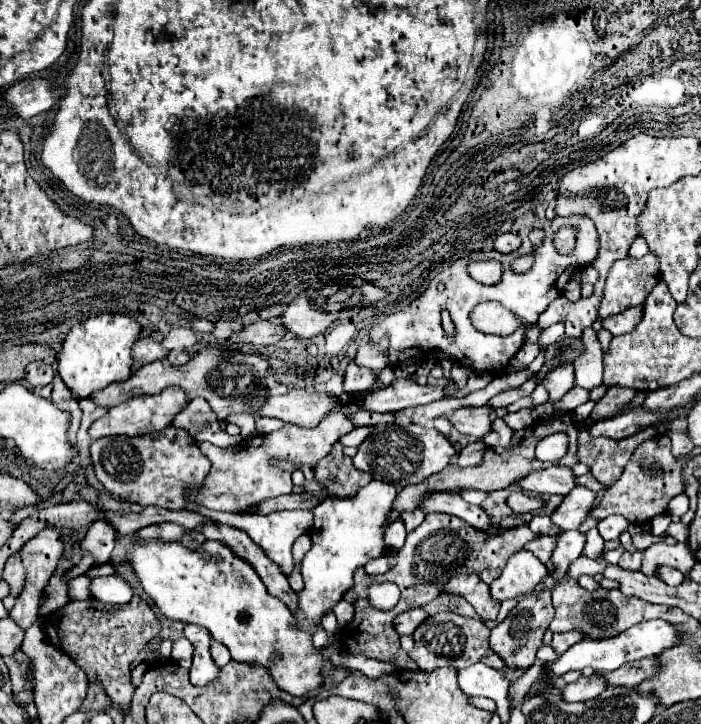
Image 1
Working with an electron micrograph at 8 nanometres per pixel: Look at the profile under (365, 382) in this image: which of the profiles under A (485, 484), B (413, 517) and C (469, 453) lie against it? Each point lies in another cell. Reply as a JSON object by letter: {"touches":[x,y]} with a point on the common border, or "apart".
{"A":"apart","B":"apart","C":"apart"}

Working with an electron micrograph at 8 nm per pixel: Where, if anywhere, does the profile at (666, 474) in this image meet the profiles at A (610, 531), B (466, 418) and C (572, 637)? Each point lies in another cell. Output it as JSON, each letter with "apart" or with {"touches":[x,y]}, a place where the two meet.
{"A":{"touches":[625,518]},"B":"apart","C":"apart"}

